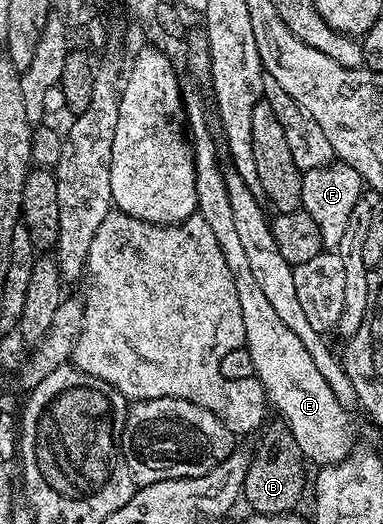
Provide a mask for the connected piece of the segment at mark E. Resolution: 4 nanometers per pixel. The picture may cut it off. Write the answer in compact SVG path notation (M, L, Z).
M189 92L184 94L183 109L191 130L197 207L200 216L211 227L223 251L223 259L227 259L227 267L233 276L235 291L239 295L239 311L243 311L244 348L248 349L251 359L255 359L255 376L265 389L268 404L277 408L278 415L282 417L278 418L291 431L295 443L299 443L299 451L306 462L313 464L314 461L314 466L320 467L344 461L355 448L349 413L341 406L344 405L342 398L337 397L335 391L331 391L327 379L323 379L315 359L311 359L311 351L307 351L299 335L295 335L295 331L291 331L283 323L283 319L275 315L275 307L271 307L271 302L263 296L259 283L255 283L255 275L251 275L250 263L231 219L231 203L227 200L223 165L217 162L217 145L209 134L205 109L201 106L200 99Z

